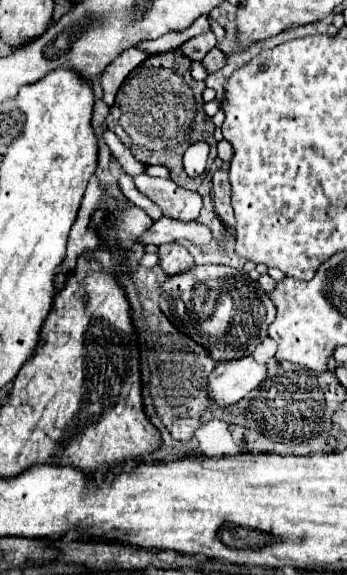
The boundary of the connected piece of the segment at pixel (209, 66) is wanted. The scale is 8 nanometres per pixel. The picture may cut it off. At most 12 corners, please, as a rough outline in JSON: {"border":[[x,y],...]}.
{"border":[[219,48],[207,52],[201,64],[211,74],[225,66]]}

